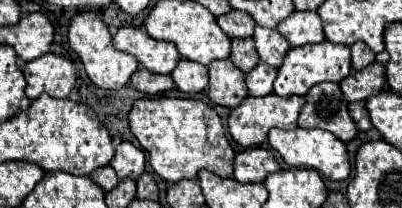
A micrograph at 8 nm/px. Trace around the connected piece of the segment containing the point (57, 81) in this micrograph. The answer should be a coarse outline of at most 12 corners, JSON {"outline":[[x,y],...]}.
{"outline":[[54,53],[28,61],[26,97],[64,99],[76,85],[72,61]]}

